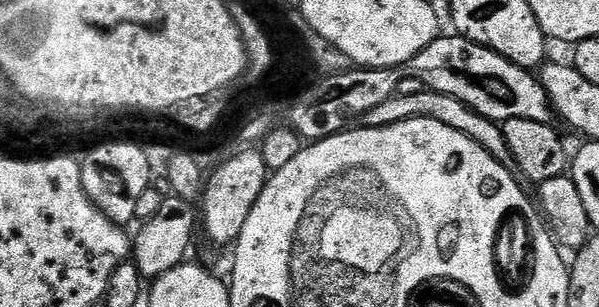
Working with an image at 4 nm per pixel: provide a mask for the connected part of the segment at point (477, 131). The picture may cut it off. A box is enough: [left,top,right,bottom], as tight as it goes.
[363,88,513,167]

